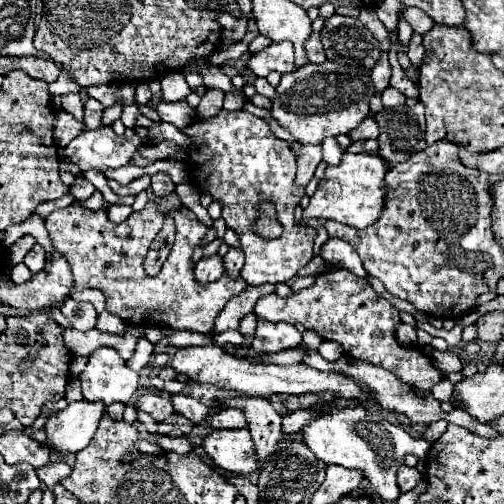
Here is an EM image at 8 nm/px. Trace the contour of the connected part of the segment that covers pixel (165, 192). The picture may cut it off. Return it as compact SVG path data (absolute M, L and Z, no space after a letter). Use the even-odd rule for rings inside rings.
M158 173L158 175L154 175L152 177L152 195L156 197L156 199L164 199L164 197L168 197L172 191L174 191L174 183L172 183L172 179L166 175L166 173Z

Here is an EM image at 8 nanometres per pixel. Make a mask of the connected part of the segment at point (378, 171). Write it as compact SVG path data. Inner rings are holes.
M344 153L340 165L326 169L326 177L310 199L310 205L304 209L304 217L332 219L356 229L366 229L374 225L380 219L386 201L386 173L388 163L378 153Z

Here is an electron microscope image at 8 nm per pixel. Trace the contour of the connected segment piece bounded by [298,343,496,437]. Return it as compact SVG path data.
M300 343L298 345L300 349L306 351L306 355L302 357L302 363L312 367L312 369L318 369L318 371L328 371L328 369L340 369L340 373L348 373L348 377L356 377L356 381L364 381L364 385L368 385L368 389L376 389L376 397L380 397L380 407L382 409L388 409L388 411L396 411L396 413L402 413L406 417L410 417L412 423L420 423L420 425L430 425L434 421L440 421L440 419L446 419L448 423L458 423L458 425L464 425L468 427L472 433L480 435L480 437L496 437L496 431L488 425L482 425L482 423L474 423L472 417L468 413L464 413L462 409L452 409L450 413L444 413L440 409L440 401L436 401L432 397L430 391L422 391L422 389L416 389L412 385L406 385L402 383L394 373L386 371L386 369L380 369L376 365L368 365L364 361L346 361L346 357L342 357L340 361L336 363L328 363L326 359L320 357L320 353L312 347L308 347L306 343Z

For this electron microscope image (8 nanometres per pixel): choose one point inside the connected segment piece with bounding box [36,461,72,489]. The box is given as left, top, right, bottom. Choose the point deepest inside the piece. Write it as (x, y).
(51, 474)

